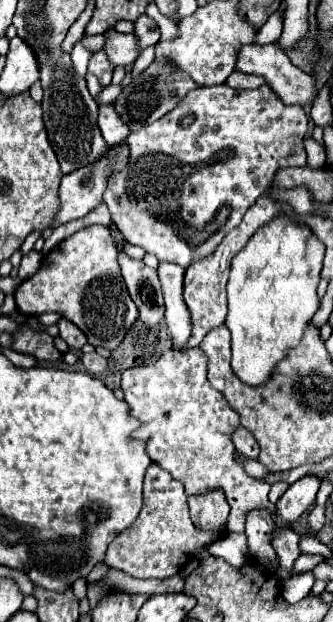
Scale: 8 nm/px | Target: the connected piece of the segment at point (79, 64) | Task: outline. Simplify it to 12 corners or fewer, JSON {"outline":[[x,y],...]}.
{"outline":[[80,41],[72,51],[72,69],[86,77],[90,51]]}

